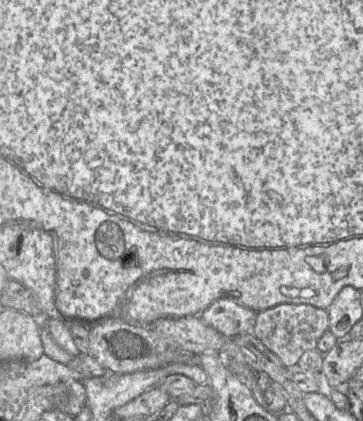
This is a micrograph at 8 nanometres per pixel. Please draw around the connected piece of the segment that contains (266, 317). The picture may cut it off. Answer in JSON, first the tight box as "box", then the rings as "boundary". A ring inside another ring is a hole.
{"box":[252,304,329,367],"boundary":[[[280,304],[256,312],[257,320],[252,333],[286,367],[296,366],[303,353],[315,349],[319,338],[329,330],[328,311],[308,304]]]}

